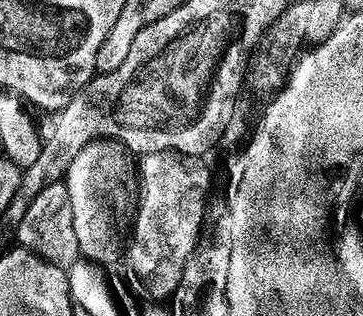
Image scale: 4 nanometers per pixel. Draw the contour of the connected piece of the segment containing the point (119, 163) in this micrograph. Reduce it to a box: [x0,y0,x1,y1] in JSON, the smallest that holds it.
[65,139,128,267]

